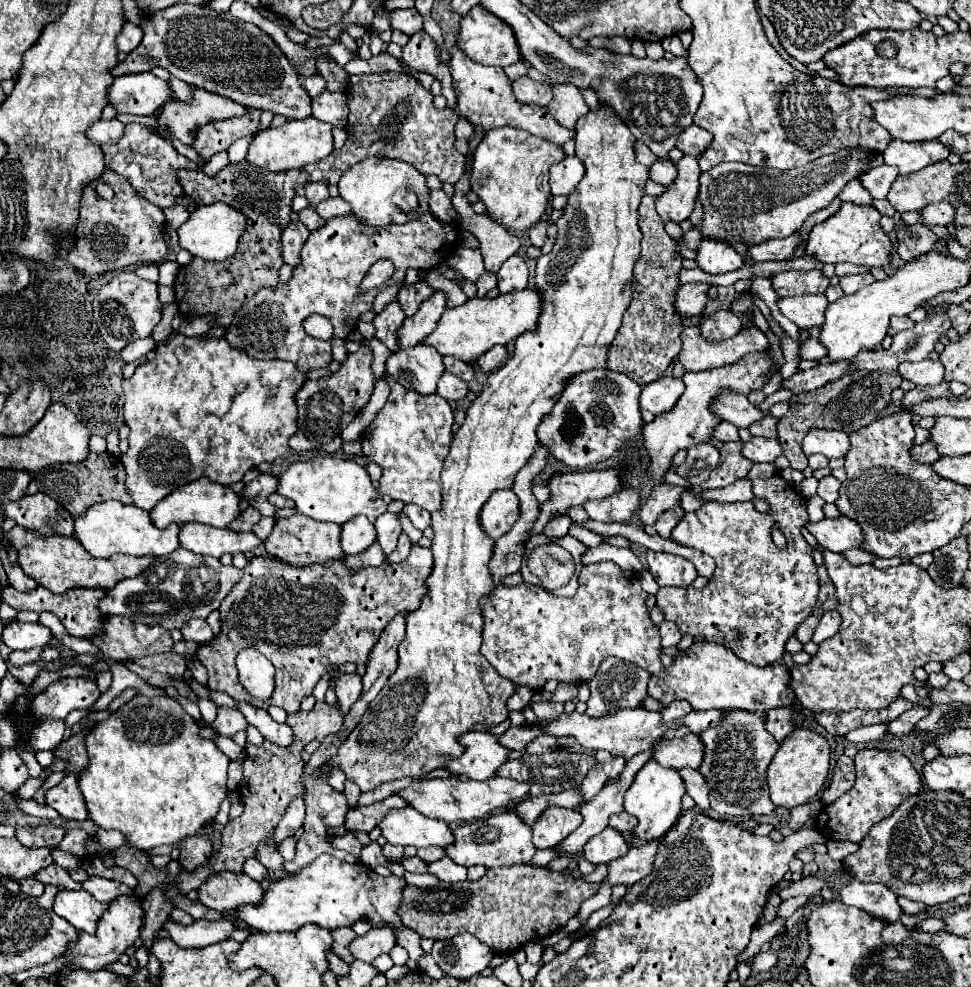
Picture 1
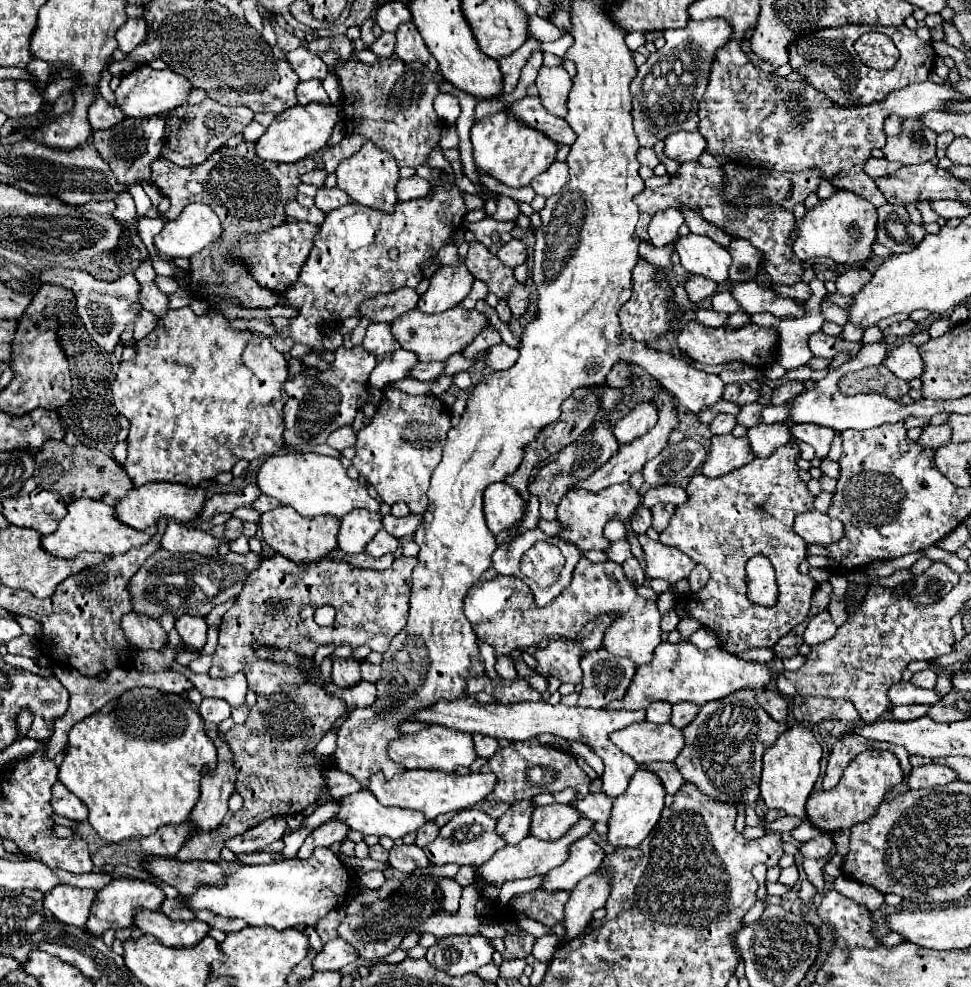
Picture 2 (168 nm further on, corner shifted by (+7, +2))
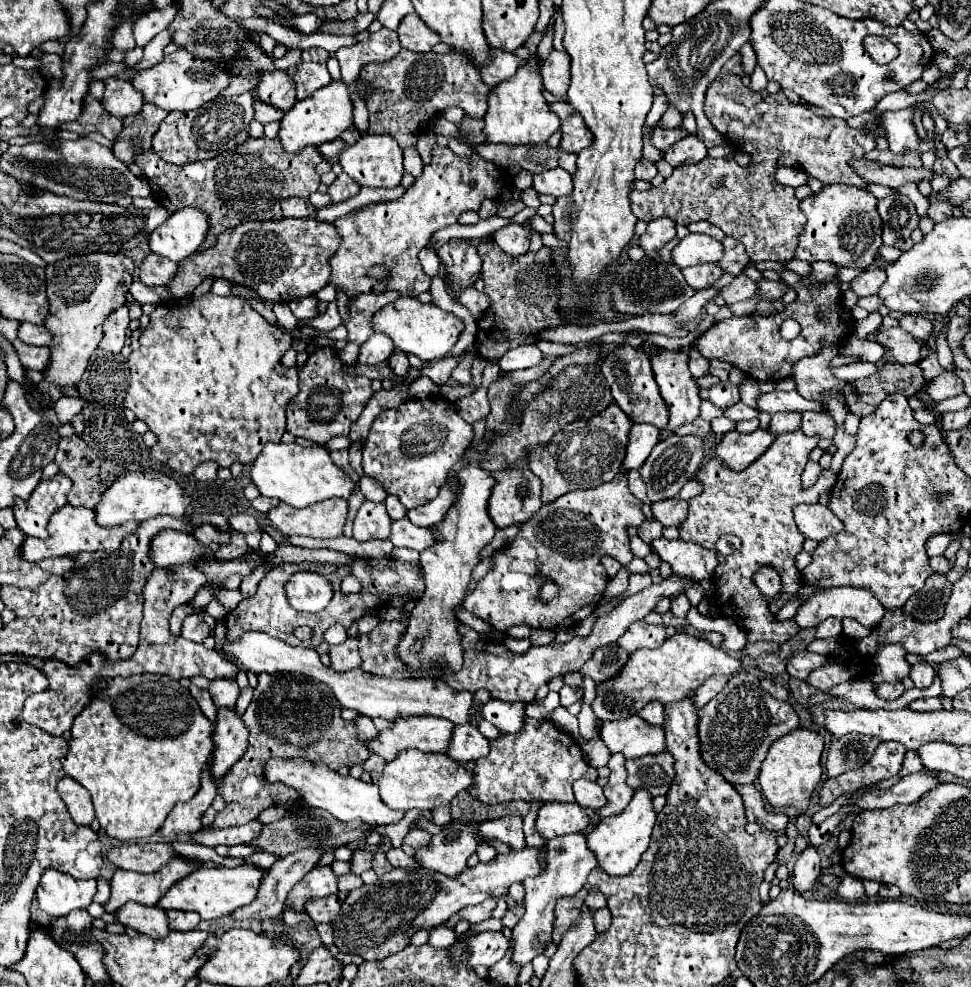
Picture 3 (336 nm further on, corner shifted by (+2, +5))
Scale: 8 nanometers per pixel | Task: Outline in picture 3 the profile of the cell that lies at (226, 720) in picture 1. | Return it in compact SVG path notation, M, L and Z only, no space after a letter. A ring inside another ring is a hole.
M226 679L212 681L208 691L210 691L212 701L218 709L220 707L228 707L228 709L236 707L236 701L238 701L238 695L240 695L240 689L238 689L236 681L226 681Z

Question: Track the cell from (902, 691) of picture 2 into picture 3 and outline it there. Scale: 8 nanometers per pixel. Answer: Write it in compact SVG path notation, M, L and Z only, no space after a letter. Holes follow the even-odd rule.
M884 683L884 685L878 685L876 691L884 699L898 699L904 693L904 685L902 683Z

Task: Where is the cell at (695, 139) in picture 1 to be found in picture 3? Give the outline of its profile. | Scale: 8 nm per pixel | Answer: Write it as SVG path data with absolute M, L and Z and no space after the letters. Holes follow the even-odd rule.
M686 135L684 139L676 141L666 153L664 159L676 167L682 163L698 163L706 157L706 145L696 135Z

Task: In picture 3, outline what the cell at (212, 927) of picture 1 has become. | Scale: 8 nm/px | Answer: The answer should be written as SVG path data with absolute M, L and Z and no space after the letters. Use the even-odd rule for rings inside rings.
M128 901L114 917L124 927L132 927L138 933L144 933L152 939L162 939L172 931L168 927L168 915L166 911L160 911L160 907L146 907L146 905Z

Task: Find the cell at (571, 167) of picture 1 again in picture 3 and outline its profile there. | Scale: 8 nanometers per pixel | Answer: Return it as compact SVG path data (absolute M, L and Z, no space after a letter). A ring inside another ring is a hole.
M562 167L542 171L542 173L534 175L534 189L538 193L546 193L552 197L570 195L572 193L572 175Z

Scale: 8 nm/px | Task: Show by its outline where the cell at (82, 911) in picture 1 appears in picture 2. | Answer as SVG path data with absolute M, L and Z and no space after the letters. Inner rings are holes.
M59 884L49 892L45 892L43 906L63 924L85 926L93 898L95 898L95 890Z

